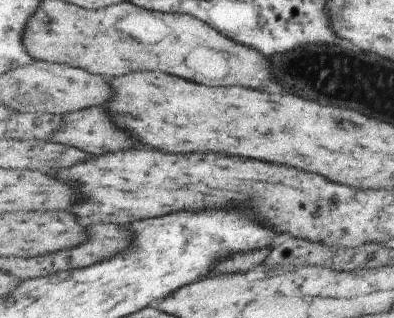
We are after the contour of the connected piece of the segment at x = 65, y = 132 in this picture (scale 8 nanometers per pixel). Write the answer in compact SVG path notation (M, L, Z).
M100 106L64 114L63 124L50 140L96 156L138 145L116 127L108 116L107 107Z

